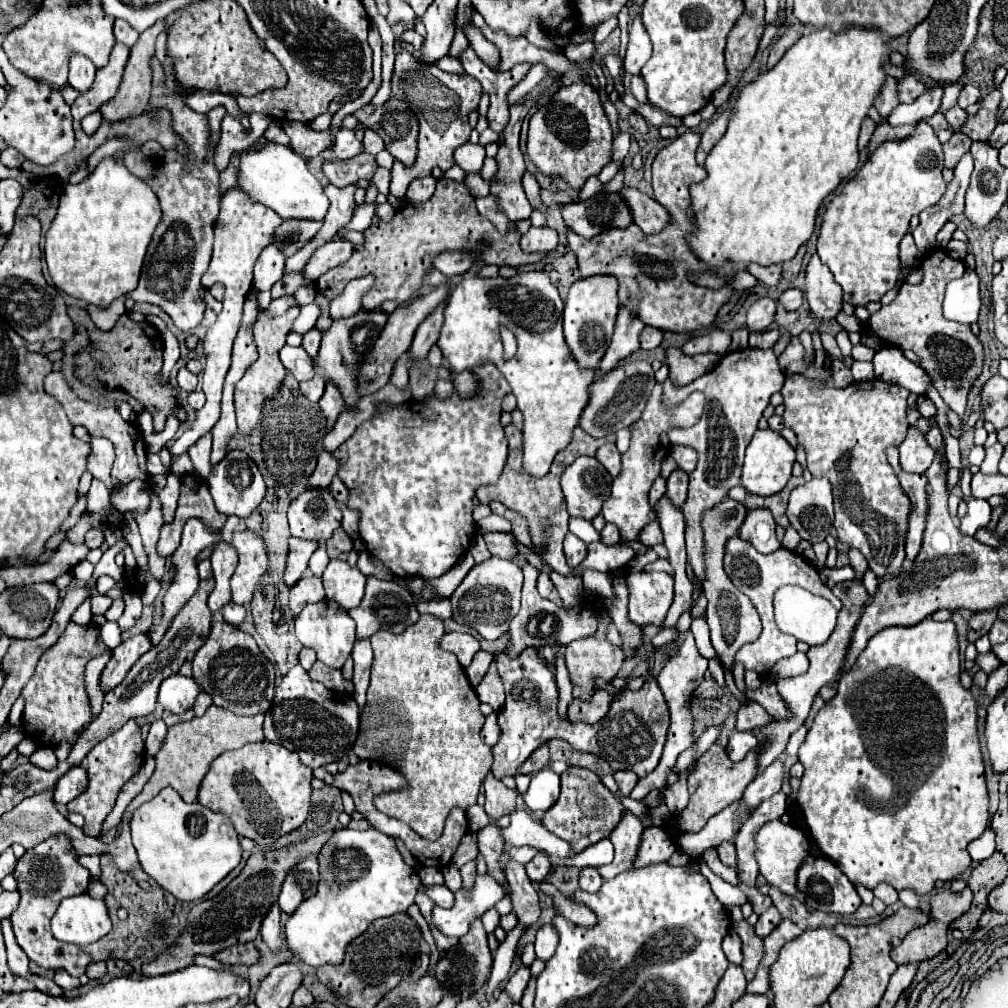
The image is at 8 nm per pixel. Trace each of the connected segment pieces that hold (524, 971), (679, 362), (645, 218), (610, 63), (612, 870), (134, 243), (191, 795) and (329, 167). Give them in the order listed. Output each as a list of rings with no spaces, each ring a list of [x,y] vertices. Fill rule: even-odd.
[[[520,965],[520,967],[516,969],[516,973],[508,979],[504,991],[510,995],[510,999],[512,999],[514,1003],[520,1003],[522,993],[524,993],[528,981],[530,981],[530,967],[526,967],[526,965]]]
[[[668,349],[666,351],[668,365],[670,365],[670,375],[676,381],[676,385],[686,385],[688,381],[694,381],[696,377],[702,377],[704,373],[712,371],[720,357],[716,353],[704,353],[704,355],[694,355],[686,357],[680,353],[680,349]]]
[[[624,187],[624,189],[620,189],[620,191],[624,193],[624,197],[628,197],[628,203],[632,205],[634,223],[636,223],[646,235],[660,233],[660,231],[670,223],[668,211],[666,211],[658,201],[654,201],[652,197],[640,193],[640,191],[634,189],[634,187]]]
[[[608,54],[604,57],[605,66],[609,70],[613,78],[614,88],[619,94],[623,94],[625,92],[624,86],[620,79],[620,67],[622,62],[623,60],[618,55]]]
[[[626,813],[620,825],[610,833],[610,837],[612,837],[615,856],[610,865],[600,867],[600,875],[604,879],[634,867],[634,861],[638,857],[638,847],[642,841],[642,823],[632,813]]]
[[[104,157],[92,175],[88,175],[78,185],[68,183],[62,191],[56,221],[46,233],[44,247],[44,257],[54,285],[76,299],[98,307],[108,307],[116,297],[122,297],[124,293],[138,287],[142,263],[160,219],[162,211],[156,193],[152,193],[152,187],[140,177],[132,175],[122,161]]]
[[[210,705],[202,717],[194,717],[192,721],[186,721],[186,723],[180,723],[180,725],[168,729],[166,741],[164,741],[160,753],[154,757],[156,759],[156,771],[154,771],[154,775],[144,785],[142,793],[138,793],[132,799],[132,803],[126,807],[124,817],[122,817],[122,829],[116,835],[116,839],[108,845],[108,853],[112,855],[116,867],[122,873],[126,873],[126,875],[132,877],[134,875],[134,869],[140,867],[138,857],[136,857],[136,849],[134,849],[134,845],[130,841],[130,819],[132,819],[134,811],[142,803],[154,799],[164,787],[176,789],[186,803],[194,803],[198,799],[200,783],[202,783],[204,775],[208,773],[208,769],[210,769],[210,765],[212,765],[212,761],[216,757],[220,757],[224,751],[240,749],[246,743],[262,743],[264,741],[262,721],[264,721],[264,713],[258,713],[258,715],[252,715],[252,717],[240,717],[240,715],[234,715],[228,709]]]
[[[360,153],[348,161],[336,161],[336,159],[328,159],[324,163],[324,171],[328,173],[328,179],[332,185],[336,187],[346,187],[354,181],[360,181],[360,179],[368,179],[372,177],[372,173],[376,171],[376,161],[374,161],[374,155],[368,155],[368,153]]]

